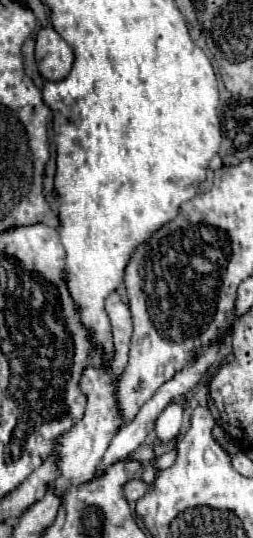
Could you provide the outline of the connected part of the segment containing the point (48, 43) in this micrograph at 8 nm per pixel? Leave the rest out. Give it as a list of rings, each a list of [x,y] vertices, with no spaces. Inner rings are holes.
[[[52,26],[40,28],[36,34],[36,62],[46,80],[64,80],[72,68],[74,52]]]

